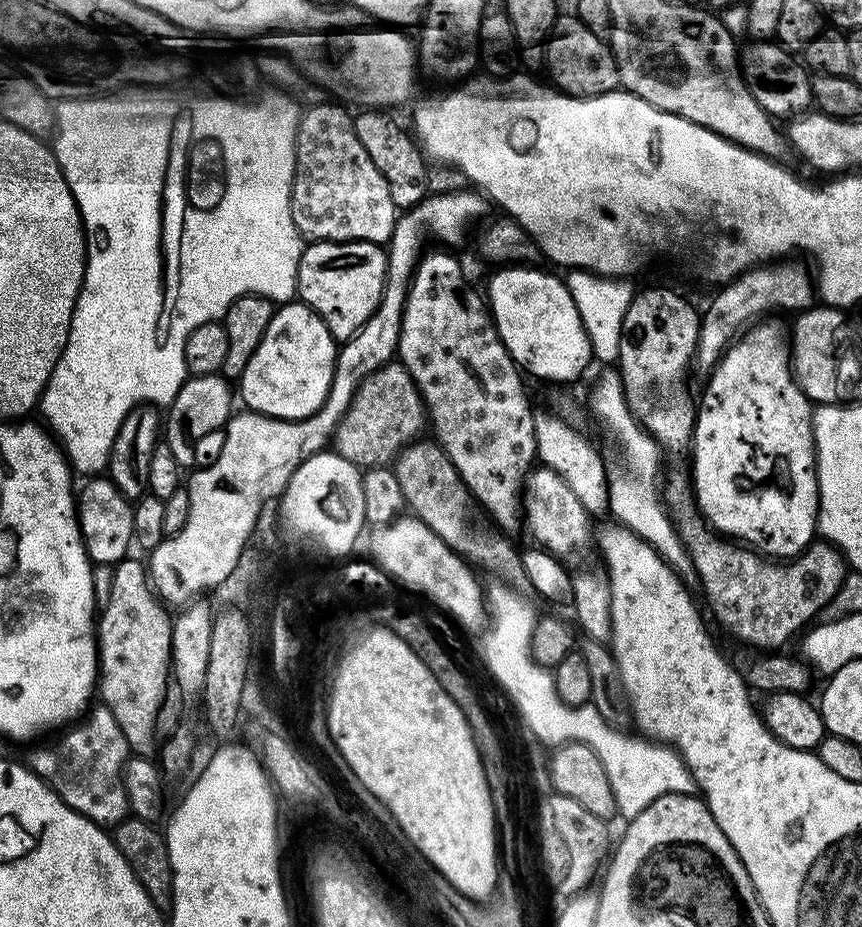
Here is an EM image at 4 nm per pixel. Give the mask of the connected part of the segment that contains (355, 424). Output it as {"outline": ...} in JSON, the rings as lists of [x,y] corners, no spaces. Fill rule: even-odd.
{"outline":[[[389,362],[369,373],[356,385],[352,401],[349,402],[348,408],[344,411],[340,423],[336,425],[334,451],[361,470],[388,466],[395,461],[403,449],[419,437],[416,435],[419,434],[423,424],[425,427],[426,409],[424,401],[420,398],[420,391],[416,389],[416,384],[412,381],[411,374],[404,369],[403,364]]]}

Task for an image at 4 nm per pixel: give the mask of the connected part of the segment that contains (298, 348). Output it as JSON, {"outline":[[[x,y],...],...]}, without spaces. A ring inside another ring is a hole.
{"outline":[[[303,302],[295,303],[288,304],[285,308],[277,307],[273,311],[270,326],[262,342],[258,342],[258,350],[254,350],[250,362],[246,362],[246,370],[238,381],[239,399],[241,396],[251,411],[259,412],[261,416],[274,416],[278,420],[305,420],[307,416],[317,412],[328,397],[332,374],[336,370],[337,341],[328,333],[328,327],[318,313]]]}

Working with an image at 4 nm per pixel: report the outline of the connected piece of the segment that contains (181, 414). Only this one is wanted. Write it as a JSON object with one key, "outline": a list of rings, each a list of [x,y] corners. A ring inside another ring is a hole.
{"outline":[[[223,375],[214,376],[189,376],[178,394],[172,399],[170,411],[166,416],[164,428],[164,442],[170,450],[179,469],[191,469],[195,465],[196,454],[191,444],[194,440],[200,440],[212,432],[219,433],[227,425],[233,415],[232,396],[234,400],[234,388]]]}

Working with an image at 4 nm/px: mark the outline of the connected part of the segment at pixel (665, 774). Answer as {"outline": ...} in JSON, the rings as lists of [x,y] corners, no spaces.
{"outline":[[[589,702],[582,707],[569,708],[566,716],[562,714],[562,720],[562,732],[566,732],[568,741],[585,743],[599,758],[615,798],[617,813],[625,821],[638,816],[657,797],[671,792],[688,796],[695,791],[695,782],[676,750],[638,736],[632,739],[620,734],[594,704]]]}

